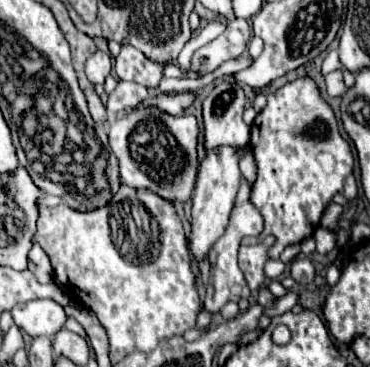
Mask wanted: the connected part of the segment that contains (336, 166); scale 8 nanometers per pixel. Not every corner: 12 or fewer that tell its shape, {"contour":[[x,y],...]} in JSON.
{"contour":[[309,77],[251,125],[269,259],[309,239],[353,169]]}

